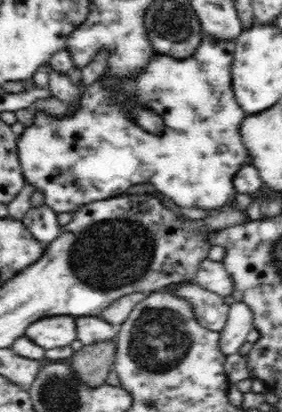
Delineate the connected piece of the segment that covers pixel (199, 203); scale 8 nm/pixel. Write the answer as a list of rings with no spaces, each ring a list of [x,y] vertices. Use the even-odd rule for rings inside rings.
[[[203,32],[202,41],[199,48],[185,60],[177,60],[165,55],[157,54],[154,56],[153,62],[148,64],[146,71],[141,76],[135,78],[124,78],[123,80],[115,80],[111,76],[101,75],[100,79],[89,85],[81,91],[81,99],[79,109],[75,111],[73,116],[61,116],[53,117],[45,112],[35,111],[33,115],[33,122],[29,127],[25,126],[25,129],[17,139],[17,156],[19,156],[19,162],[23,176],[25,177],[26,184],[33,184],[35,191],[39,190],[43,194],[43,204],[49,206],[54,212],[65,213],[76,211],[80,206],[89,202],[97,201],[99,199],[107,199],[107,197],[117,196],[118,194],[129,191],[129,187],[133,187],[135,183],[150,183],[157,187],[157,193],[161,193],[173,200],[173,203],[179,207],[185,207],[185,209],[193,209],[193,207],[199,207],[203,211],[211,211],[211,209],[219,209],[219,207],[225,207],[225,205],[231,205],[235,201],[235,194],[238,191],[233,185],[234,178],[237,173],[246,165],[248,151],[244,146],[241,139],[240,127],[247,117],[245,111],[237,104],[235,93],[233,92],[231,71],[232,61],[234,57],[234,51],[236,42],[227,42],[221,40],[215,40],[211,36],[207,36],[207,33]],[[115,93],[125,93],[128,95],[128,103],[140,103],[144,105],[154,113],[159,113],[165,121],[165,127],[161,134],[147,133],[144,129],[139,127],[139,123],[133,119],[133,115],[129,114],[125,108],[117,106],[115,104]]]

